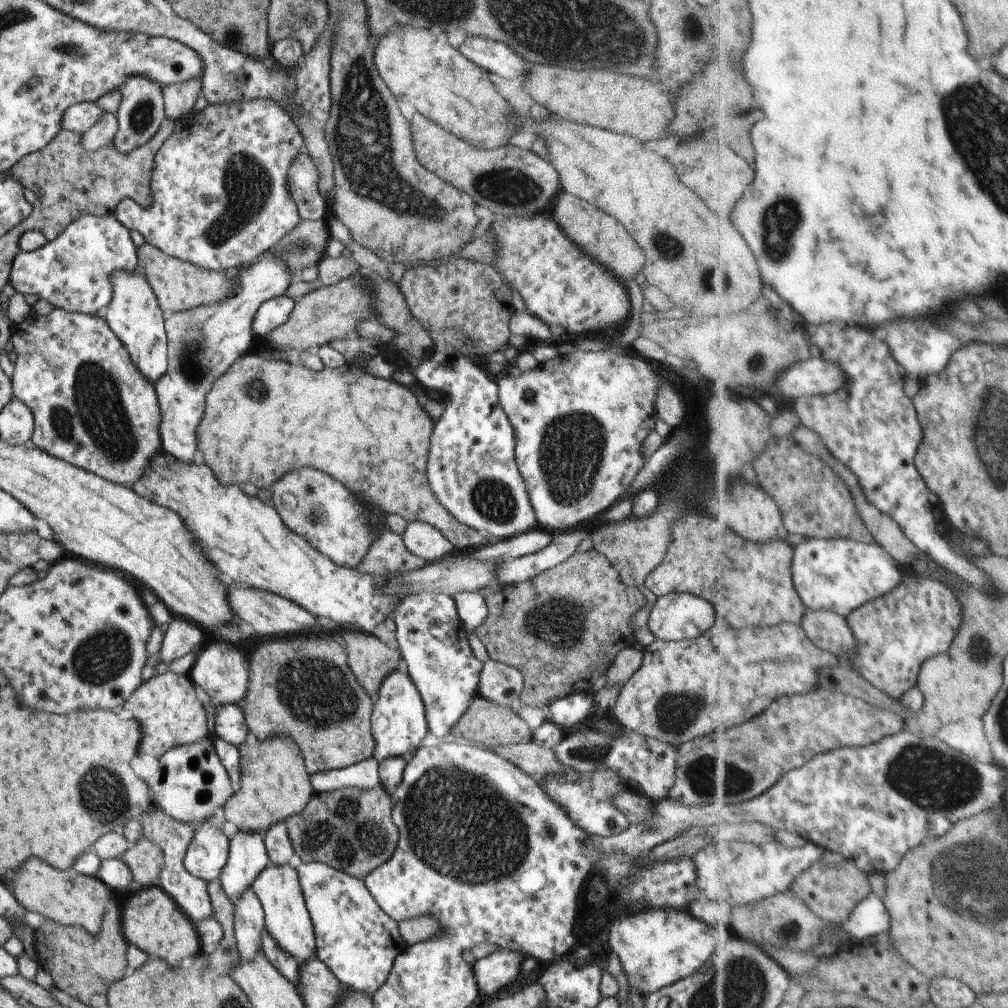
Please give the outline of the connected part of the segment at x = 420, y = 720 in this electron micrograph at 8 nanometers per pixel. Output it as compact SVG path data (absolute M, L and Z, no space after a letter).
M403 665L392 670L380 684L380 690L373 702L371 733L374 747L372 756L379 763L388 756L410 754L425 744L425 739L429 735L425 706L418 688Z

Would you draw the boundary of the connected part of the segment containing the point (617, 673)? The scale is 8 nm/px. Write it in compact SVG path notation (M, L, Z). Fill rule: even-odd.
M637 641L632 646L626 646L615 656L613 663L607 670L606 682L610 686L624 686L630 676L636 672L643 661L643 646Z

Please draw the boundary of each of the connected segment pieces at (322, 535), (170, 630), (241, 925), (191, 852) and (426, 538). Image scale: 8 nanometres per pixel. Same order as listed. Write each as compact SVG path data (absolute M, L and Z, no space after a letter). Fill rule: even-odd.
M302 466L300 470L292 470L280 478L274 484L272 502L282 522L292 532L304 537L312 548L328 556L332 562L349 569L356 568L356 564L364 560L370 544L379 533L379 529L372 530L371 522L374 521L376 526L380 515L368 520L368 510L352 496L345 485L314 468Z
M173 620L167 626L160 650L160 660L167 665L170 662L200 648L209 634L204 632L198 624L186 620Z
M253 886L233 903L233 915L238 952L244 960L252 962L263 952L262 932L267 930L264 911Z
M209 822L196 827L194 836L184 854L183 863L188 872L206 880L219 880L226 864L229 839Z
M418 520L408 522L402 538L404 546L427 563L444 559L455 550L440 531Z

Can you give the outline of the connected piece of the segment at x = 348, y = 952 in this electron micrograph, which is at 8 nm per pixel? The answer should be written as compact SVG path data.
M320 861L302 862L296 866L298 880L316 933L315 957L324 962L332 974L352 990L373 996L386 980L398 954L406 946L399 930L399 923L380 908L376 899L366 888L364 879L350 876Z

